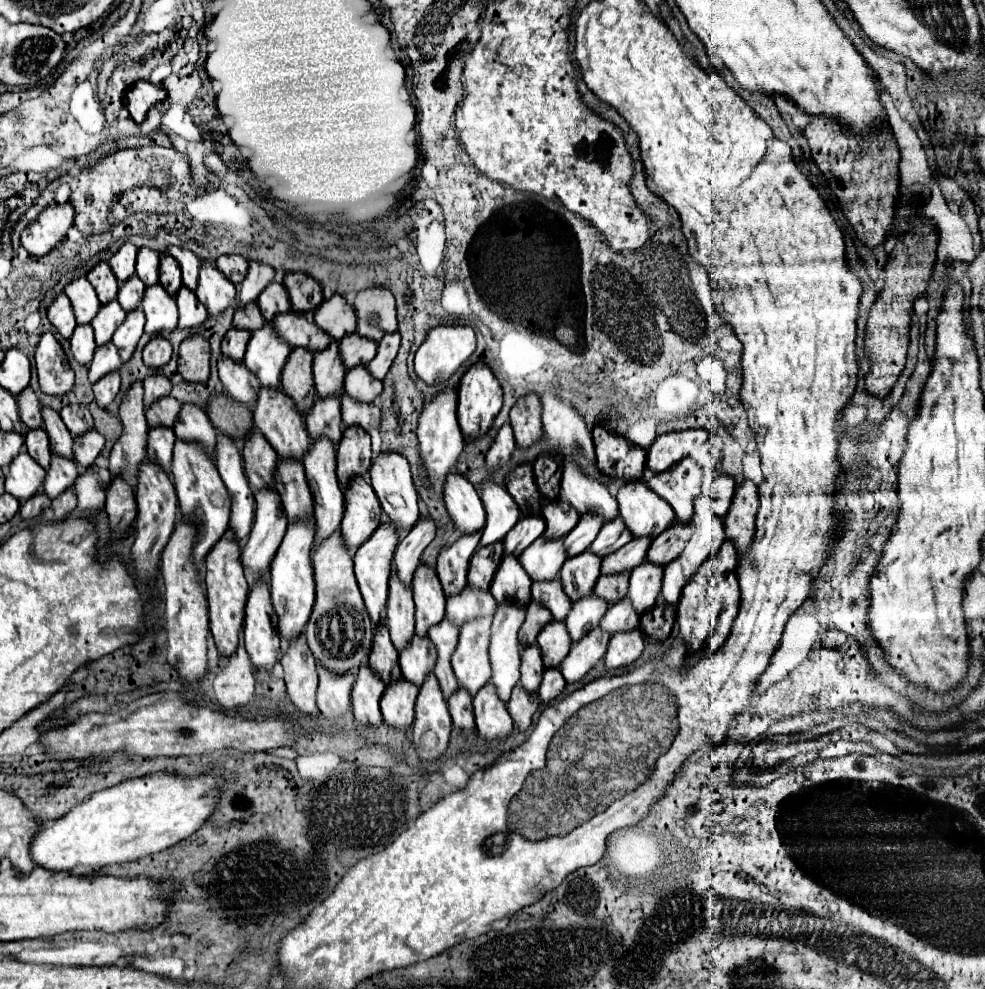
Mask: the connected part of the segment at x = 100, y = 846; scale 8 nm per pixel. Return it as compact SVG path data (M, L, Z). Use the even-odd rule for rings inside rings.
M148 774L142 778L126 780L122 784L92 794L88 800L70 808L64 816L56 818L52 824L42 826L30 842L30 860L36 866L46 868L50 872L80 874L84 870L98 870L110 864L130 862L130 860L144 858L148 854L156 854L188 838L206 822L206 818L214 810L214 804L218 802L220 788L222 782L210 776L184 778L174 774Z

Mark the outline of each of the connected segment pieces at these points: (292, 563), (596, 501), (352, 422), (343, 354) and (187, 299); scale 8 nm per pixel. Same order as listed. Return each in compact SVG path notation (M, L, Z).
M314 520L312 522L296 522L288 524L286 536L272 560L270 568L270 596L274 612L278 614L278 634L280 638L292 642L296 640L310 618L314 606L314 570L310 562L310 548L314 540Z
M572 462L564 466L560 482L560 500L572 504L572 508L576 508L580 516L592 512L596 516L602 516L604 522L614 520L618 516L616 498L608 494L608 488L602 482L584 476Z
M348 394L340 398L342 402L342 422L346 428L360 426L366 432L372 428L380 428L380 406L378 404L364 404L358 400L352 400Z
M348 334L340 340L340 358L346 364L346 370L354 366L366 366L376 356L376 344L372 340L364 340L358 334Z
M180 288L180 292L176 294L176 302L178 302L178 328L186 330L186 328L198 328L200 324L204 324L204 320L208 318L206 308L196 300L196 294L190 292L188 288Z

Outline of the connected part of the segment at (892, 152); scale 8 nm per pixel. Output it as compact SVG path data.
M810 118L804 136L810 144L814 164L824 174L828 186L834 190L846 220L856 230L858 240L868 248L880 246L888 238L888 232L894 224L900 162L896 140L890 134L874 134L874 138L868 140L848 136L836 122L826 118Z

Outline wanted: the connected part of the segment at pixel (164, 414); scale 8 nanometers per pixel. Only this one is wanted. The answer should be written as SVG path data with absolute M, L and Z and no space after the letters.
M172 396L160 398L158 402L152 404L152 408L146 410L148 426L150 428L158 428L158 426L174 428L176 418L180 416L180 408L182 408L182 404L176 398L172 398Z

